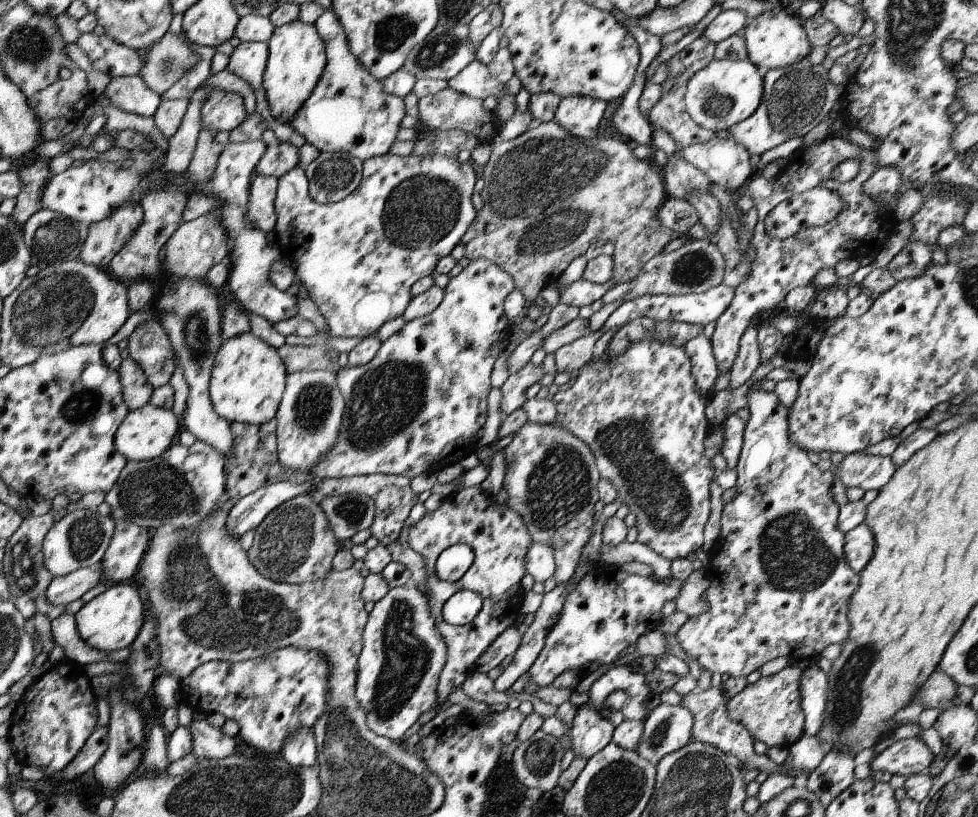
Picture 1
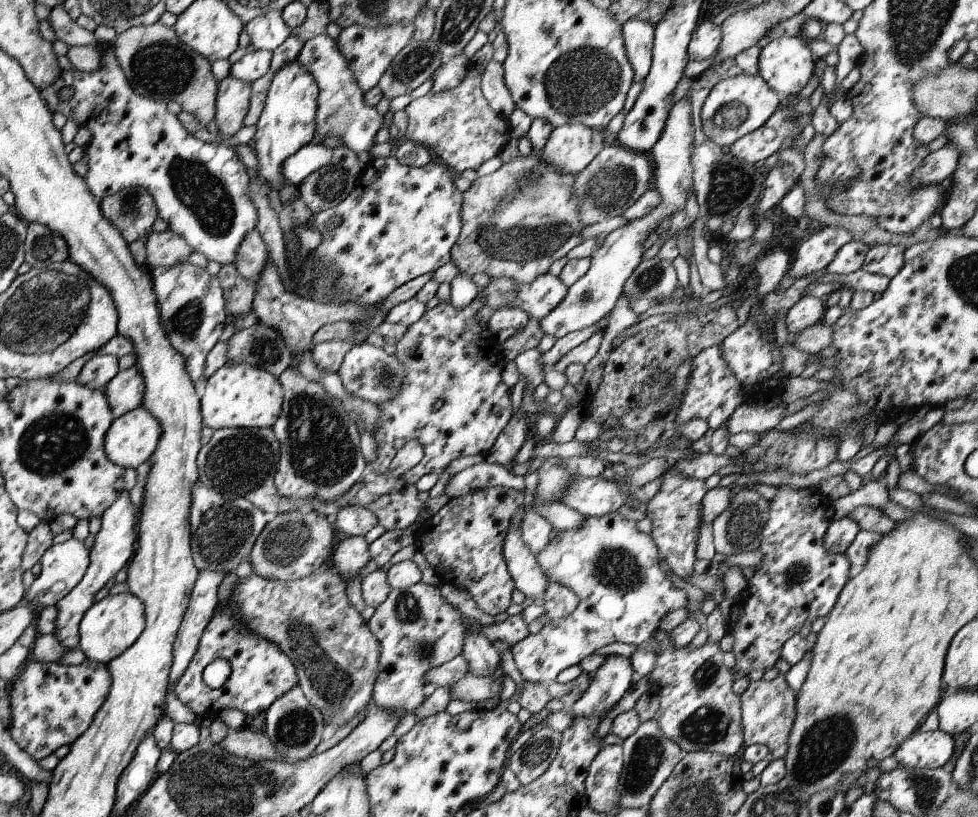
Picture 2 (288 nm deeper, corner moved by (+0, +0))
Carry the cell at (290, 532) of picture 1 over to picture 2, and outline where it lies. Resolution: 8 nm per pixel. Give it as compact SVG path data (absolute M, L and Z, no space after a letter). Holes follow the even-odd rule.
M283 512L277 514L271 522L263 526L255 544L249 552L251 570L255 576L271 580L271 582L291 582L303 580L309 574L321 570L329 564L333 556L333 524L325 520L323 514L317 512Z

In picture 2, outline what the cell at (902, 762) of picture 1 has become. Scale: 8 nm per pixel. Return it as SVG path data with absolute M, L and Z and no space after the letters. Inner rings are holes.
M943 730L935 732L915 732L893 752L899 766L917 770L937 770L953 754L953 736Z

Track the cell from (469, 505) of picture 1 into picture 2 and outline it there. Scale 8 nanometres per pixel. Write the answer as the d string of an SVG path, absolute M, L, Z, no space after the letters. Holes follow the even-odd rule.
M483 488L449 500L417 534L417 552L443 582L461 586L475 606L489 616L507 612L515 590L503 558L503 540L509 522L525 516L523 492L507 488Z

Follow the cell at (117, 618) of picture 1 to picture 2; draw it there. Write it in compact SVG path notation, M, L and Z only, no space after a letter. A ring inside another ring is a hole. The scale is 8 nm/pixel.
M129 592L105 596L103 600L87 608L79 622L79 650L85 654L89 662L107 666L113 658L125 652L139 638L143 628L145 628L145 610L135 596L131 596Z

